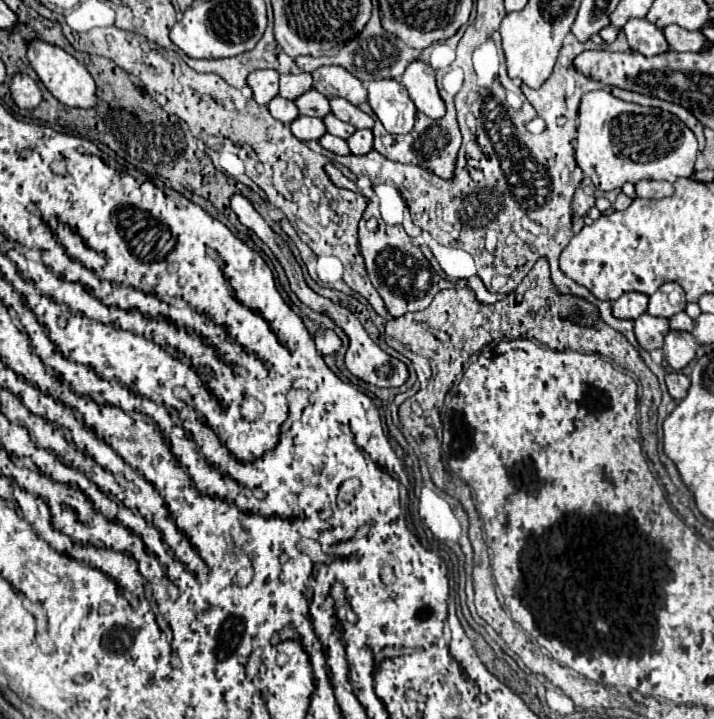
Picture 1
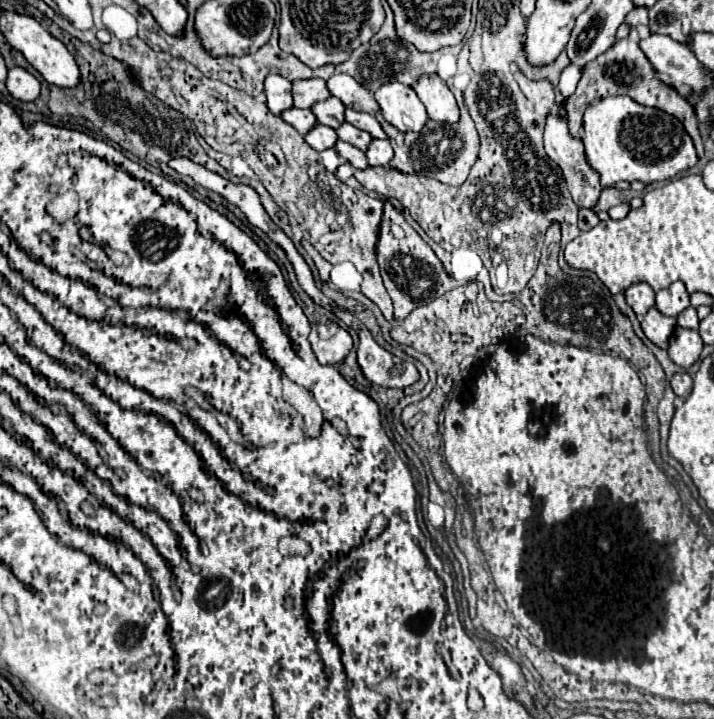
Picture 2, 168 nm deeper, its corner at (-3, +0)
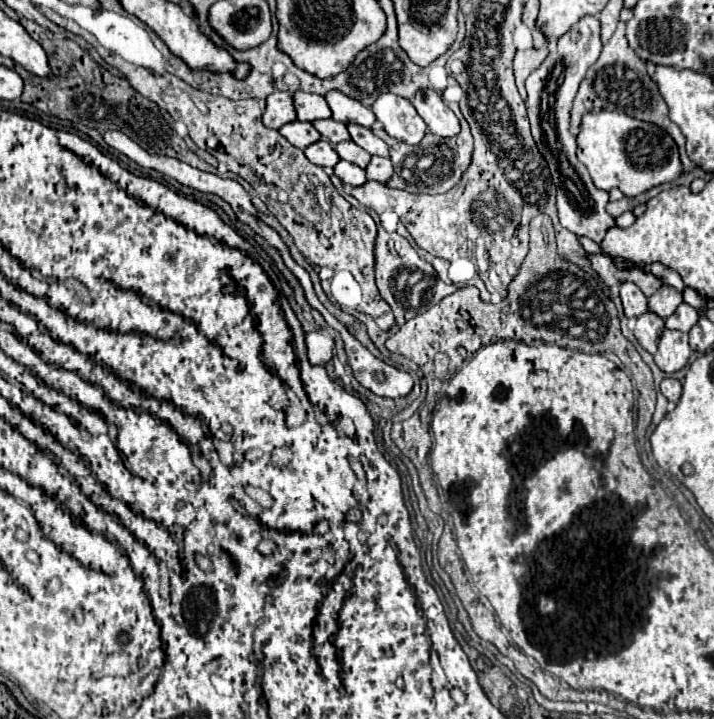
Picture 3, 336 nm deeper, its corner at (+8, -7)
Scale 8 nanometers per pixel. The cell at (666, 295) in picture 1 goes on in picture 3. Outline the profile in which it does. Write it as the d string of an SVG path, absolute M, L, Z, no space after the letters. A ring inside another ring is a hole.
M659 287L651 297L649 297L649 311L657 313L659 317L667 319L669 315L675 313L679 303L683 301L681 293L675 287Z

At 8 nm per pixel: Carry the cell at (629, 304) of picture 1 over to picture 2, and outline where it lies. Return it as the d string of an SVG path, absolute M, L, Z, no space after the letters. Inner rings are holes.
M644 282L630 286L624 294L626 294L628 306L632 306L636 316L644 316L654 306L654 290Z

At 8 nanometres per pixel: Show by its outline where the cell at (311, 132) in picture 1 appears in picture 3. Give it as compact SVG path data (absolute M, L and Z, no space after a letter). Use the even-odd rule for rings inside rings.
M317 141L317 143L309 145L305 149L305 155L313 165L319 165L319 167L331 167L333 169L339 163L339 155L333 151L333 145L327 141Z

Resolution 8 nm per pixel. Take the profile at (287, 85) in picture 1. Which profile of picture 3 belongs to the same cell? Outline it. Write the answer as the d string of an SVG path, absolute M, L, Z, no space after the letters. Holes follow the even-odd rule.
M297 91L293 95L293 99L295 99L295 109L297 109L299 121L317 121L317 119L331 117L331 109L329 109L325 97L321 97L321 95Z

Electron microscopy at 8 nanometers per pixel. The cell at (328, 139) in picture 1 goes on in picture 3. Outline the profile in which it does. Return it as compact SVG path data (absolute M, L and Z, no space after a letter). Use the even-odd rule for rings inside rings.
M339 161L335 165L335 175L345 183L345 185L351 185L351 187L361 187L367 177L365 177L365 171L349 161Z

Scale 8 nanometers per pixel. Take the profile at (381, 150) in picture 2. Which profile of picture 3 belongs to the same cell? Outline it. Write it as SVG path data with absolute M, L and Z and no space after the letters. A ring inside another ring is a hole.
M373 157L367 171L367 179L379 181L379 183L387 183L393 175L393 163L391 159L383 159L383 157Z

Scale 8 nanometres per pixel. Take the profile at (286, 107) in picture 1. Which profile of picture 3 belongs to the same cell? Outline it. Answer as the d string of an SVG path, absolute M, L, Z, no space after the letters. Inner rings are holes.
M293 121L293 123L287 123L279 129L279 133L295 147L299 149L305 149L313 143L317 143L321 139L319 131L313 127L313 123L303 123L303 121Z

